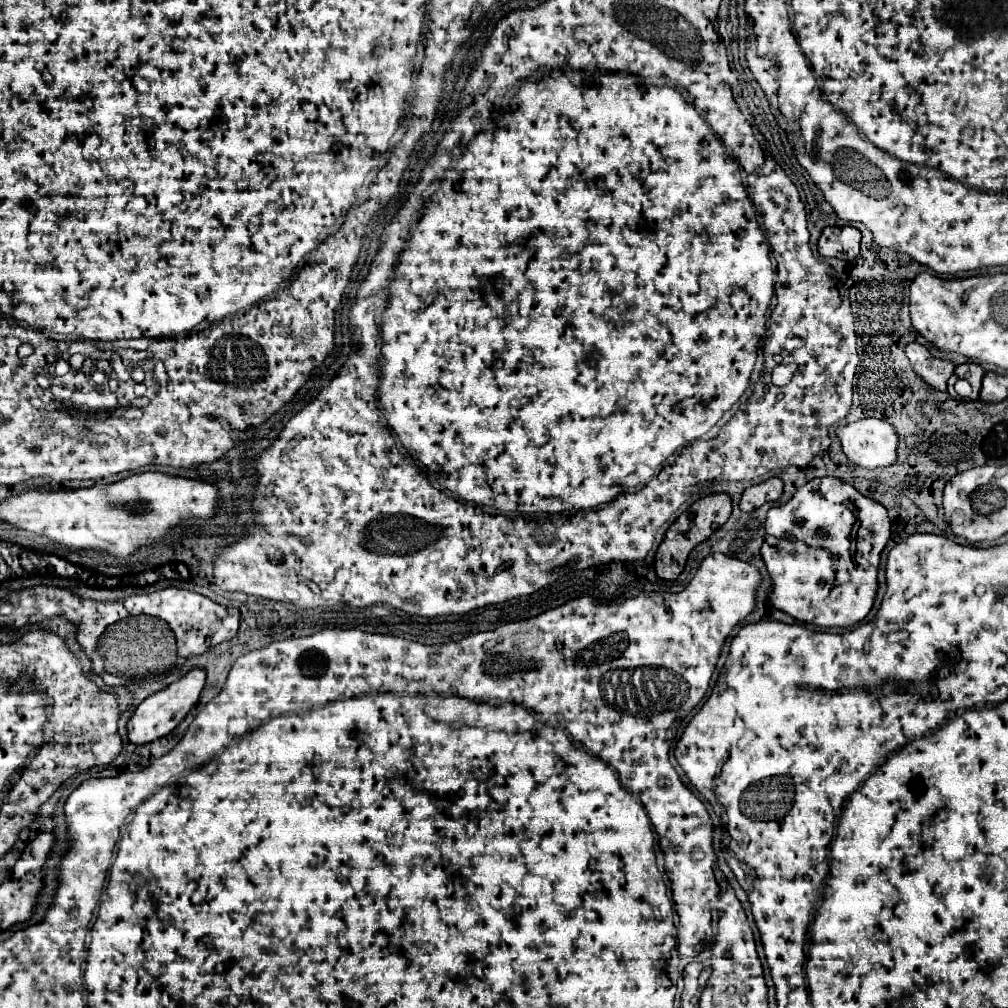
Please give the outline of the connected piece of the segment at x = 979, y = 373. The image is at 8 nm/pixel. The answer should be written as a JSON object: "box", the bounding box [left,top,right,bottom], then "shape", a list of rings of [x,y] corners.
{"box":[948,362,984,400],"shape":[[[972,362],[962,364],[962,366],[956,366],[956,370],[954,370],[952,378],[948,380],[948,394],[950,394],[952,398],[956,398],[956,400],[960,398],[960,396],[954,392],[954,384],[956,384],[956,380],[958,380],[958,378],[968,380],[968,382],[970,382],[970,386],[972,386],[972,394],[970,394],[966,400],[976,400],[976,398],[978,398],[978,394],[980,394],[980,388],[982,388],[984,370],[982,370],[978,364],[972,364]]]}

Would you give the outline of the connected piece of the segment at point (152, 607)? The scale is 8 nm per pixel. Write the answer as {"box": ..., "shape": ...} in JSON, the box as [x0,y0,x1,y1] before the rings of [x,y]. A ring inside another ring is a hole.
{"box":[98,588,240,658],"shape":[[[166,588],[152,594],[142,596],[130,596],[126,602],[102,602],[98,605],[98,612],[108,622],[117,622],[124,616],[136,616],[136,614],[152,614],[168,622],[172,632],[178,640],[178,656],[190,658],[200,656],[204,648],[214,648],[222,642],[228,642],[236,636],[240,626],[240,610],[238,608],[224,608],[216,602],[212,602],[206,596],[200,596],[196,592],[178,590],[178,588]]]}

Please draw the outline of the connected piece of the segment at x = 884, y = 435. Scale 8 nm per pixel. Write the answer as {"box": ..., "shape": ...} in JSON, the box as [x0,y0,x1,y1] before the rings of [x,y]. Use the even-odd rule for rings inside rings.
{"box":[836,418,898,466],"shape":[[[864,418],[836,430],[844,454],[858,466],[890,466],[896,460],[898,436],[894,428],[878,418]]]}

